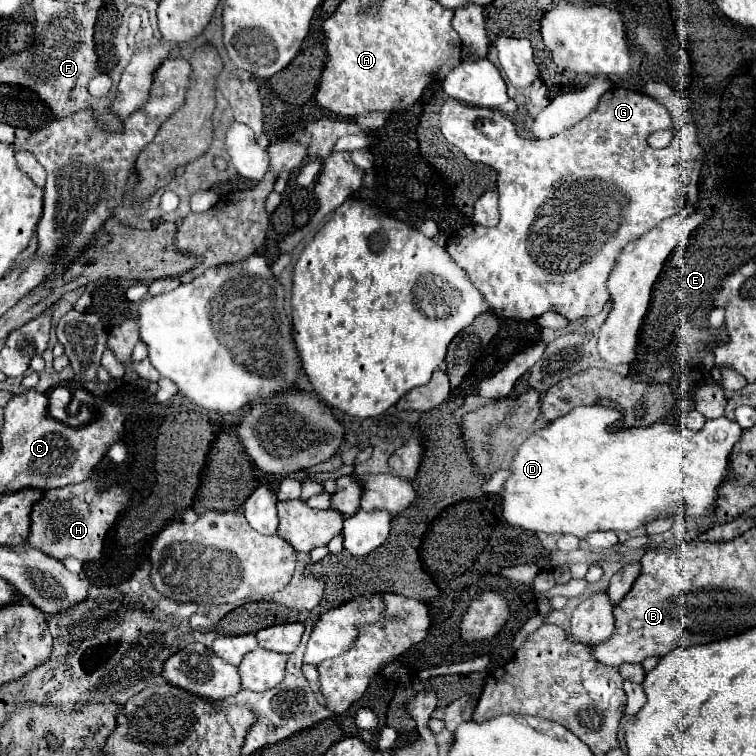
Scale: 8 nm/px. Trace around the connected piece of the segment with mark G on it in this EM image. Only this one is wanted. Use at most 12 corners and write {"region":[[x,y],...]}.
{"region":[[614,88],[520,138],[446,100],[500,222],[446,250],[496,316],[608,302],[622,248],[700,191],[704,150]]}

